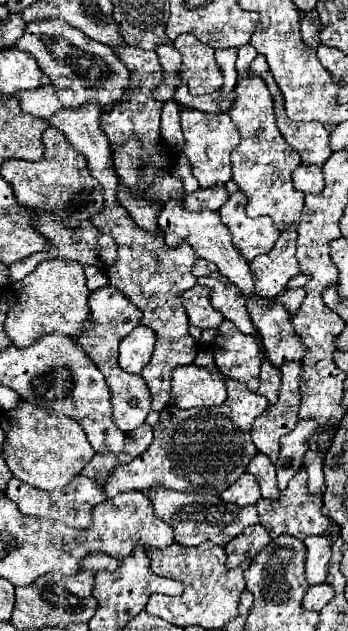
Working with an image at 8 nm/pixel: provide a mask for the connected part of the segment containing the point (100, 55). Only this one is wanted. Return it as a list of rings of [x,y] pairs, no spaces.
[[[62,18],[28,24],[16,46],[36,58],[42,72],[48,74],[48,78],[58,86],[60,100],[66,108],[96,102],[104,112],[112,106],[112,102],[120,102],[120,98],[128,96],[128,82],[132,80],[128,66],[116,58],[116,52],[110,46],[92,42],[84,32],[68,26],[68,22],[62,22]]]

